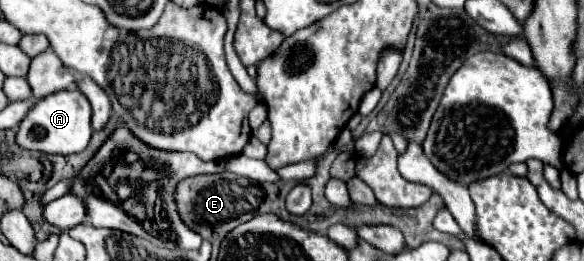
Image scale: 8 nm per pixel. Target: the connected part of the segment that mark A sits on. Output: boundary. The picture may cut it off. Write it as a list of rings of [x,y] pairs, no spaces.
[[[58,91],[44,99],[38,99],[30,113],[22,119],[22,125],[16,133],[16,145],[28,151],[54,153],[54,155],[72,155],[80,153],[92,135],[90,127],[90,103],[80,91]]]

